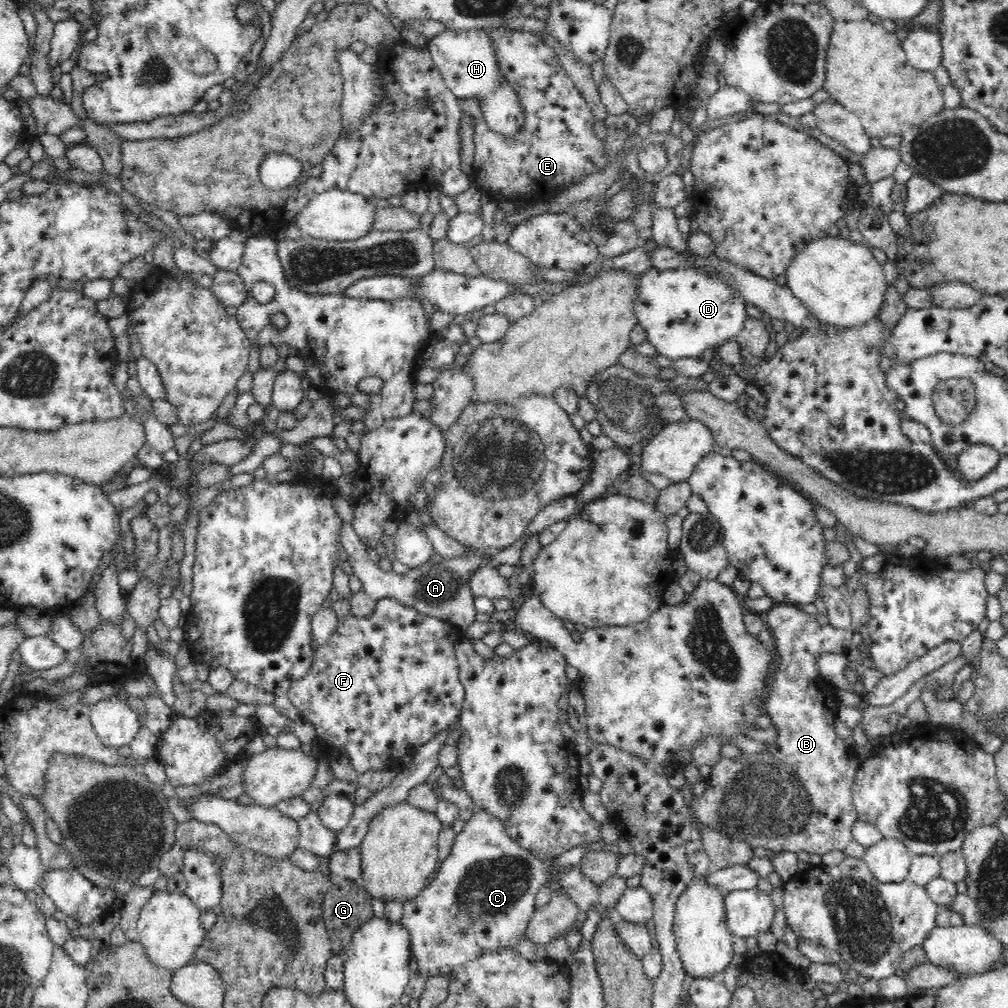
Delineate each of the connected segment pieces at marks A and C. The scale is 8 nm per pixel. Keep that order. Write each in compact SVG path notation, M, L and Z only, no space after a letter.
M338 522L337 537L348 554L348 560L352 564L355 575L362 582L362 590L372 598L378 600L384 596L392 596L400 600L403 604L414 605L414 608L421 614L428 614L435 618L442 618L454 626L460 627L462 632L475 621L476 610L474 605L474 596L468 589L468 578L470 573L474 572L478 566L489 564L493 568L503 564L517 566L520 564L521 539L500 552L497 558L490 563L480 559L480 556L474 558L456 558L445 560L440 555L435 554L433 558L424 564L421 568L410 570L408 574L394 574L393 572L384 572L379 566L370 561L369 553L365 551L364 545L358 538L350 522Z
M446 780L434 783L433 789L437 796L452 801L463 808L472 809L472 818L465 822L462 830L456 834L450 854L439 864L436 877L411 899L402 903L401 923L410 933L410 952L416 956L419 972L425 977L450 974L456 966L476 960L483 954L504 948L514 948L520 940L526 937L526 928L532 916L536 913L534 904L537 894L550 882L557 880L562 891L568 893L578 908L585 912L592 906L598 906L599 891L594 883L582 873L580 865L569 867L554 867L555 858L544 857L541 853L532 853L513 840L506 827L493 814L474 806L463 787L455 787Z

